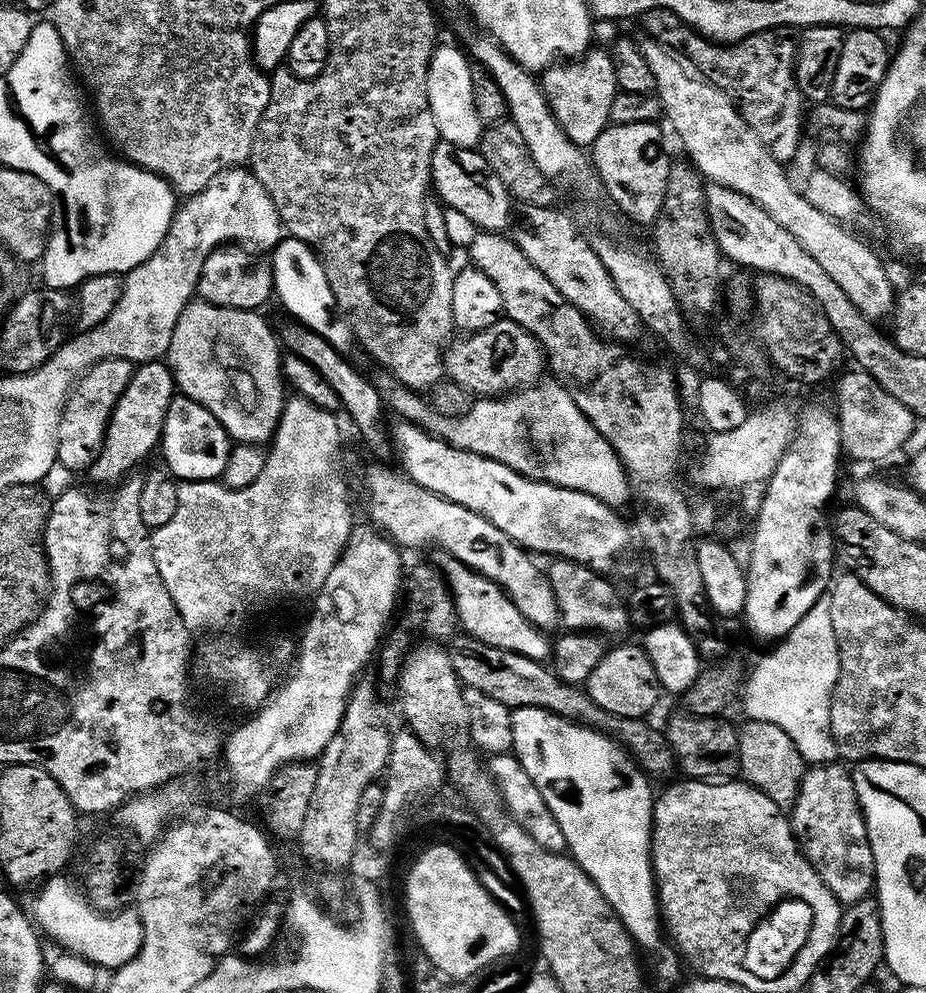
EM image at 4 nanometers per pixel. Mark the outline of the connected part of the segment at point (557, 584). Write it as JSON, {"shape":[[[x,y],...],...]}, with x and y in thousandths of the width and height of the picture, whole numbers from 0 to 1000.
{"shape":[[[616,564],[597,565],[593,571],[593,584],[603,602],[606,627],[614,635],[639,635],[657,642],[674,639],[683,630],[681,615],[658,581],[649,580],[634,569]]]}

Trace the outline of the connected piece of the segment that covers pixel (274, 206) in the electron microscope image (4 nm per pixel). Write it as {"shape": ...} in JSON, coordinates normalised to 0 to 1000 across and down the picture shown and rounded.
{"shape":[[[261,167],[241,172],[222,191],[202,200],[191,210],[185,232],[207,238],[207,242],[203,242],[203,250],[216,250],[216,254],[225,250],[225,258],[241,246],[254,244],[268,247],[274,256],[281,258],[286,255],[285,252],[296,252],[307,238],[299,202],[292,199],[276,177]]]}

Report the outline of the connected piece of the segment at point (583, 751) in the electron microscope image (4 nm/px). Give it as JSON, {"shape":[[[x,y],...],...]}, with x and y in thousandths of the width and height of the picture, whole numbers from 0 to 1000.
{"shape":[[[558,713],[553,718],[555,737],[554,754],[564,767],[568,779],[584,797],[590,811],[611,840],[612,857],[626,875],[637,882],[646,896],[659,908],[665,922],[697,960],[714,967],[713,975],[726,979],[730,975],[732,960],[719,946],[713,921],[713,903],[708,897],[708,880],[704,876],[704,831],[706,829],[706,798],[701,782],[686,764],[662,742],[620,729],[607,721],[599,721],[584,713]]]}

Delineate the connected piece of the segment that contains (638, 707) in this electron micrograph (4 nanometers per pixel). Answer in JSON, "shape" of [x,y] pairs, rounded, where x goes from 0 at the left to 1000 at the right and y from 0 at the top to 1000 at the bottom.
{"shape":[[[674,649],[671,653],[658,652],[654,663],[650,663],[646,675],[641,675],[638,688],[633,696],[646,711],[665,721],[675,721],[681,725],[699,722],[699,717],[708,713],[715,702],[713,684],[706,675],[706,667],[702,667],[699,656],[687,649]]]}

